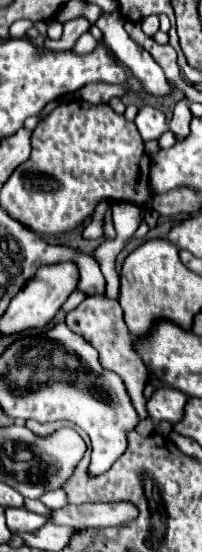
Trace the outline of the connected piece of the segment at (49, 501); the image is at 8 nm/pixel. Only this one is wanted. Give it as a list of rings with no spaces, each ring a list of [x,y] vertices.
[[[62,489],[52,491],[52,493],[44,493],[44,495],[40,497],[40,501],[44,501],[44,505],[46,505],[46,507],[52,507],[52,509],[60,509],[60,505],[68,505],[66,493],[64,493]]]

